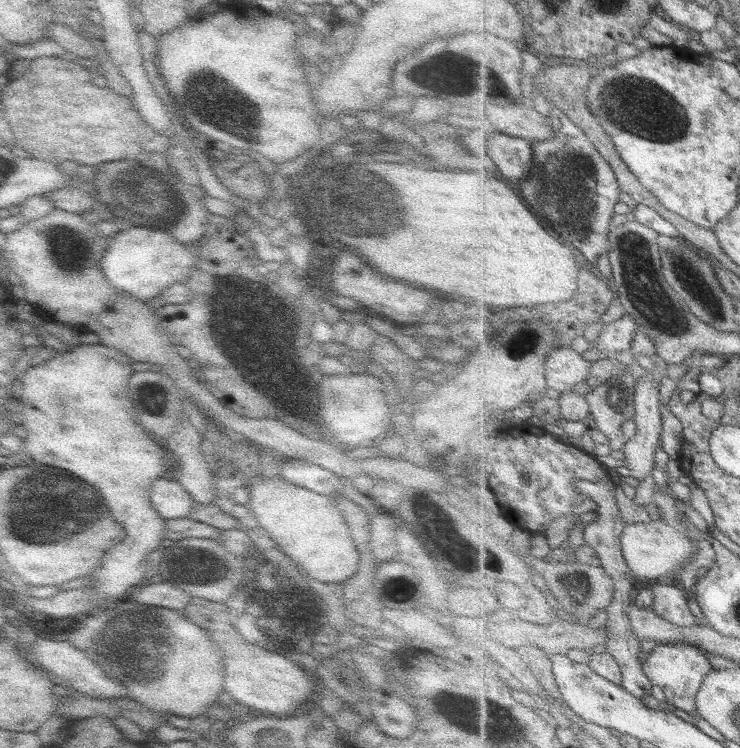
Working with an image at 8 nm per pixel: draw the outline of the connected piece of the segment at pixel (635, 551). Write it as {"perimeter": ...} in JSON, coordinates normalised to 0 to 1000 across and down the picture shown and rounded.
{"perimeter":[[[897,694],[849,701],[839,722],[843,743],[861,774],[878,775],[895,773],[895,770],[905,774],[915,770],[920,765],[923,754],[935,747],[941,739],[941,730],[930,715],[908,706],[903,698],[897,698]]]}

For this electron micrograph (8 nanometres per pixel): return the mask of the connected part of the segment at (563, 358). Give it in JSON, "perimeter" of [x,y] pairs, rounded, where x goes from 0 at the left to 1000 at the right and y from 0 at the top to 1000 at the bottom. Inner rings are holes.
{"perimeter":[[[772,463],[750,468],[739,484],[742,513],[758,527],[768,525],[781,513],[797,511],[801,484]]]}

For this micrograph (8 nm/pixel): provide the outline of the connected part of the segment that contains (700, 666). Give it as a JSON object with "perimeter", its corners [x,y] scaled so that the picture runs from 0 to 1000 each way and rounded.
{"perimeter":[[[930,857],[891,861],[878,880],[870,886],[870,897],[885,917],[892,917],[901,929],[901,940],[942,957],[945,944],[942,934],[955,904],[965,897],[954,872]]]}

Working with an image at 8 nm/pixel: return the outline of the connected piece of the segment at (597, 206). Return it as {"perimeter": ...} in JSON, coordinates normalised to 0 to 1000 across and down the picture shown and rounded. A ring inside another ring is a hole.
{"perimeter":[[[723,120],[722,126],[718,138],[730,152],[743,159],[750,184],[720,191],[724,233],[719,241],[705,246],[708,265],[735,289],[735,294],[741,294],[749,310],[762,316],[762,322],[784,332],[793,354],[801,357],[814,340],[822,340],[826,334],[827,290],[832,286],[830,281],[842,254],[830,223],[805,198],[792,175],[749,136],[743,136],[735,124]]]}

